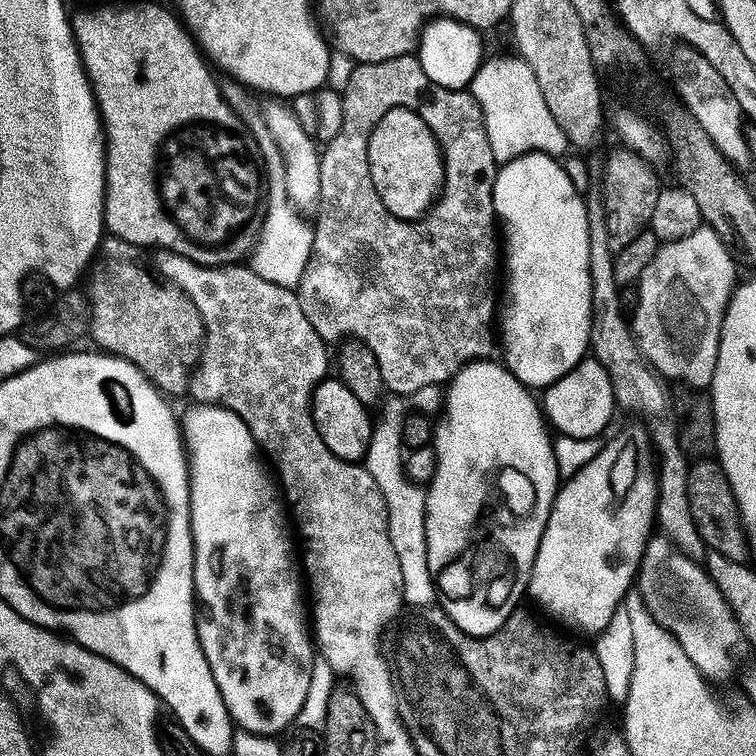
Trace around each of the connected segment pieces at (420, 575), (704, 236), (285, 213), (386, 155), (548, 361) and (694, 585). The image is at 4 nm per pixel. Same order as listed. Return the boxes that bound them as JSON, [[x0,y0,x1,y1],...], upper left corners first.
[[362,398,438,606],[630,226,738,390],[250,118,312,289],[370,108,436,216],[494,152,591,390],[638,534,741,681]]

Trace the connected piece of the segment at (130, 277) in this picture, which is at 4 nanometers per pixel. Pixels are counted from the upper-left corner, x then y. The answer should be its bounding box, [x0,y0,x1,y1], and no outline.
[86,234,204,397]

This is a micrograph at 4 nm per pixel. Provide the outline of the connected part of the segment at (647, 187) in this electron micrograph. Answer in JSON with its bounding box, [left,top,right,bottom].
[602,146,660,254]

